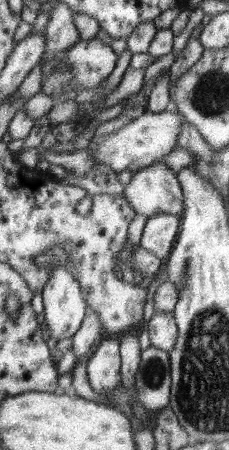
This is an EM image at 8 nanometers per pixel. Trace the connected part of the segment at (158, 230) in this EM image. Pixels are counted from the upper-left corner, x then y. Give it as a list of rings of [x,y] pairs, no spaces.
[[[170,213],[147,218],[138,246],[160,259],[168,257],[178,239],[181,223],[181,215],[176,216]]]

